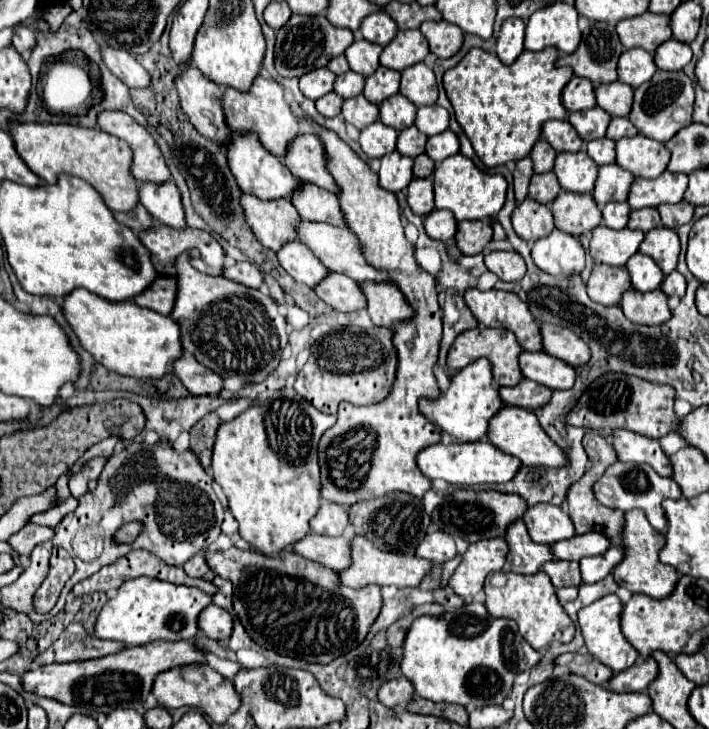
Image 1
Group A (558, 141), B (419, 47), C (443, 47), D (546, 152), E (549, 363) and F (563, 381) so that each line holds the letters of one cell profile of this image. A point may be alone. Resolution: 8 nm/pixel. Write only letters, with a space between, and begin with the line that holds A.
A
B
C
D
E F

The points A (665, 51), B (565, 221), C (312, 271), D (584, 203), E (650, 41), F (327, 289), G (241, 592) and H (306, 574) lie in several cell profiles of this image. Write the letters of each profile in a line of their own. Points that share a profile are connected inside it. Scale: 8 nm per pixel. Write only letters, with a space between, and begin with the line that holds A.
A
B D
C
E
F
G H

